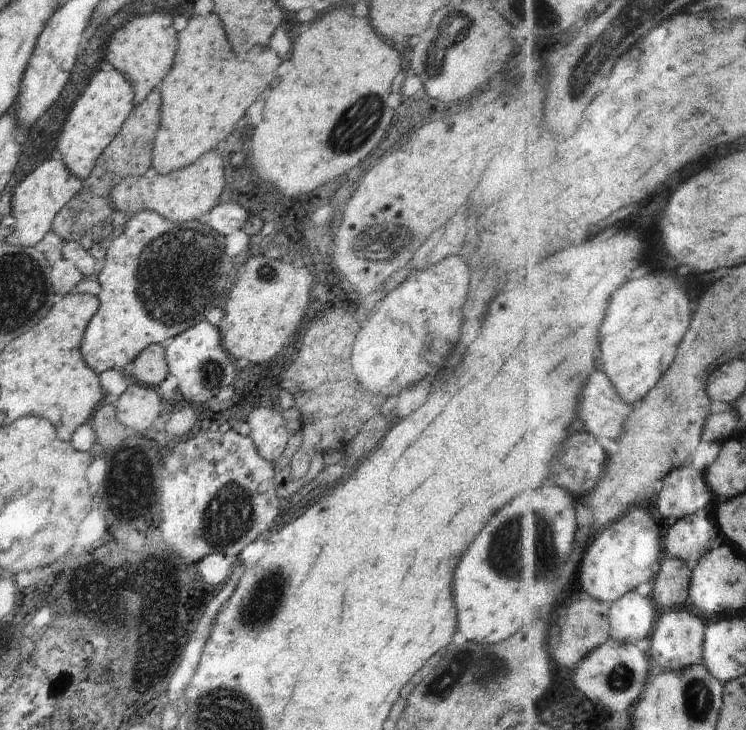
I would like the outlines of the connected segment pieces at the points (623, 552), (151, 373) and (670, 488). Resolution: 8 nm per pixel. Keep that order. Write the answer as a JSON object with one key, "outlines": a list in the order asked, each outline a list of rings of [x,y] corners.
{"outlines":[[[[632,508],[626,518],[614,522],[606,532],[594,540],[582,564],[582,584],[594,598],[602,602],[616,602],[630,590],[652,580],[662,570],[662,534],[658,522],[642,508]]],[[[161,344],[147,346],[132,363],[133,375],[138,383],[157,389],[168,378],[168,363]]],[[[682,468],[674,470],[670,478],[666,478],[664,490],[660,494],[660,510],[666,518],[686,518],[698,514],[714,500],[710,486],[698,470]]]]}

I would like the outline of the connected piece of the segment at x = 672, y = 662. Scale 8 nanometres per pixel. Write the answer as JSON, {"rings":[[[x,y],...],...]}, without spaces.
{"rings":[[[674,610],[662,616],[656,634],[652,638],[652,658],[664,668],[664,670],[682,670],[694,664],[704,662],[704,642],[706,642],[706,626],[704,622],[686,610]]]}

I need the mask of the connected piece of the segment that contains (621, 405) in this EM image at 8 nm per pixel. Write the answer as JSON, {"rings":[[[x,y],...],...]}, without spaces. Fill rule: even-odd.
{"rings":[[[596,370],[594,374],[590,374],[590,382],[586,382],[586,386],[582,388],[582,398],[580,398],[580,406],[578,406],[578,414],[590,434],[594,434],[596,438],[614,438],[616,440],[620,438],[621,441],[626,436],[627,425],[635,410],[634,405],[626,402],[626,398],[622,398],[618,386],[612,384],[612,380],[608,378],[608,374],[604,370],[600,370],[600,372]]]}

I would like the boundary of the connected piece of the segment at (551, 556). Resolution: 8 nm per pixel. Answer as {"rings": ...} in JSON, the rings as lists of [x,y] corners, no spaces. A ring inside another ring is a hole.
{"rings":[[[558,482],[552,486],[538,490],[538,494],[528,492],[520,494],[512,502],[508,502],[502,510],[498,510],[488,524],[480,530],[468,552],[464,554],[462,562],[454,570],[454,602],[458,608],[458,622],[460,632],[474,642],[480,644],[494,644],[502,642],[526,626],[526,622],[538,622],[540,612],[544,606],[550,606],[558,590],[564,582],[570,582],[576,574],[576,562],[572,560],[576,548],[576,532],[578,532],[578,514],[574,506],[574,498],[560,486]]]}

